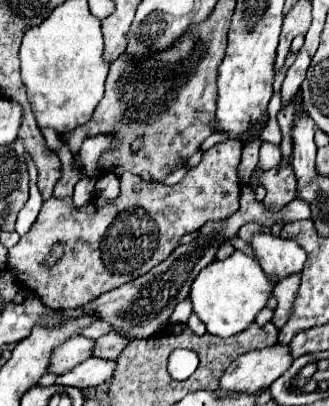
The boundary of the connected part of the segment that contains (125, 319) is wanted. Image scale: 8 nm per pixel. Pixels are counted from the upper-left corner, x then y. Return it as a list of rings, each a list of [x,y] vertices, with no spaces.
[[[244,185],[242,195],[240,195],[240,209],[236,213],[232,213],[232,217],[228,217],[224,221],[208,221],[204,227],[200,227],[198,237],[192,243],[178,245],[170,253],[170,257],[166,261],[162,261],[160,265],[156,265],[150,273],[146,273],[144,277],[138,277],[136,281],[128,281],[126,285],[122,285],[118,289],[112,289],[112,291],[100,295],[98,299],[90,301],[84,307],[64,311],[64,319],[84,315],[84,313],[96,313],[100,319],[112,323],[116,331],[126,331],[134,339],[146,339],[146,337],[150,337],[146,333],[154,335],[158,331],[160,323],[168,321],[174,307],[188,297],[190,285],[196,279],[196,275],[200,273],[200,269],[216,259],[216,253],[218,253],[218,247],[222,245],[222,241],[232,241],[238,237],[238,231],[242,225],[258,221],[264,227],[272,227],[274,223],[280,223],[280,221],[282,221],[282,225],[286,225],[292,221],[308,219],[308,217],[310,217],[310,207],[308,207],[308,203],[304,205],[302,199],[294,199],[282,211],[272,213],[272,211],[264,209],[264,205],[260,201],[254,199],[252,187]]]

